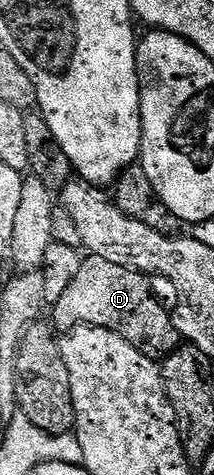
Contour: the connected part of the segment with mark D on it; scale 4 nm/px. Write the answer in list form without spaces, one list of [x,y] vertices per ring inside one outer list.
[[[84,256],[73,283],[69,283],[65,295],[61,295],[61,299],[57,299],[53,307],[54,328],[70,331],[81,325],[101,327],[133,343],[133,347],[137,347],[141,355],[156,359],[169,356],[173,350],[179,348],[181,338],[174,316],[155,298],[147,281],[150,281],[148,274],[138,273],[136,269],[117,267],[117,263],[109,263],[109,259]]]

